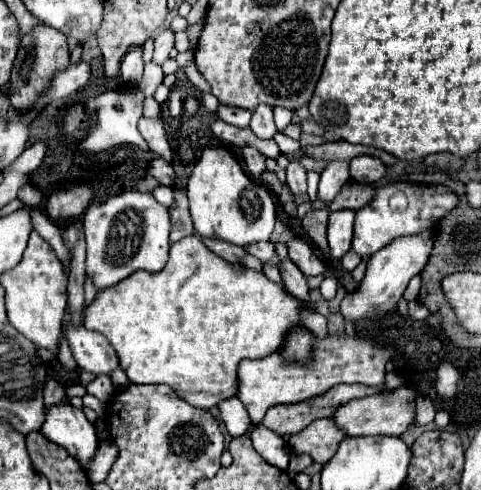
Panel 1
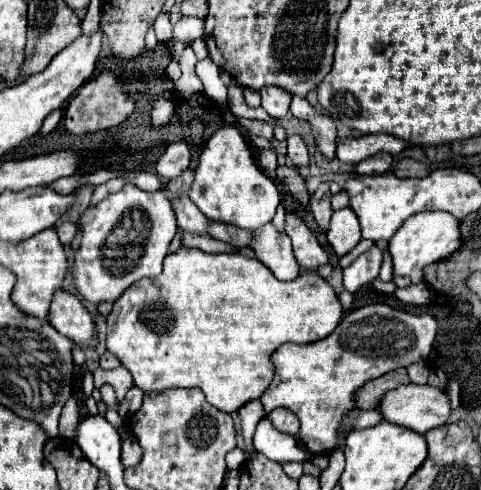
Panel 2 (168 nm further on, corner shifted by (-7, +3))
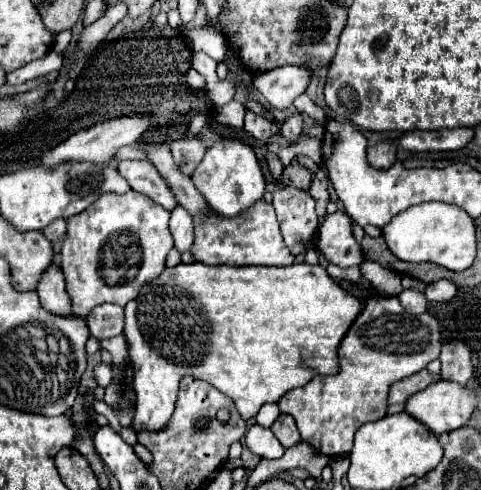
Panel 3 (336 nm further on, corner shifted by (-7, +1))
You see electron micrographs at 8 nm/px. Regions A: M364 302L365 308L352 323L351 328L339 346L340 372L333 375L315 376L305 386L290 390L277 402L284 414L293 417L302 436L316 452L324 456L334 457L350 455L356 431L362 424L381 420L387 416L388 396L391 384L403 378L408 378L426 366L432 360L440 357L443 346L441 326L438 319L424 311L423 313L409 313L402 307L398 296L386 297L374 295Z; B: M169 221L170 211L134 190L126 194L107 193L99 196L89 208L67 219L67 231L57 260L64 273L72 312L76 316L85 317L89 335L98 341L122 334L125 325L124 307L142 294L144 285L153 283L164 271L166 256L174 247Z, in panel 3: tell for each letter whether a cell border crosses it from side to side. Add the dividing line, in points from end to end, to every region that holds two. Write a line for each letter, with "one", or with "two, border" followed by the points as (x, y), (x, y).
A: one
B: two, border (123, 307), (115, 303), (99, 303), (84, 316)

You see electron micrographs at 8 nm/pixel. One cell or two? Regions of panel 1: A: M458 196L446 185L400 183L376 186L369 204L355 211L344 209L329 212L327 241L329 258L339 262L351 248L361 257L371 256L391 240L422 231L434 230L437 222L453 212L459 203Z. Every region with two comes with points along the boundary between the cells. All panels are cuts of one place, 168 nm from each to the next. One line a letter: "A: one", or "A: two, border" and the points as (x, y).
A: two, border (355, 211), (351, 237), (352, 247)

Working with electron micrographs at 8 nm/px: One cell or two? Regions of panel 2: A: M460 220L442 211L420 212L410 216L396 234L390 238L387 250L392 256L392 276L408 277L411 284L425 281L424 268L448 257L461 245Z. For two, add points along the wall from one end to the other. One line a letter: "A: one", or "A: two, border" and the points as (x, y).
A: one

